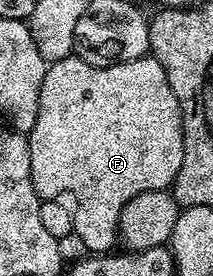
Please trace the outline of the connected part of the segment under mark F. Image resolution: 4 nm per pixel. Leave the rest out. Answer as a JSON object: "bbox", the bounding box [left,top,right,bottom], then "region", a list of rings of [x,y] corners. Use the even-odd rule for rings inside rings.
{"bbox":[28,55,184,255],"region":[[[77,55],[49,62],[40,87],[40,111],[28,140],[32,187],[46,203],[61,193],[74,197],[72,231],[84,239],[84,247],[90,255],[106,255],[115,248],[119,240],[120,211],[128,199],[136,199],[136,195],[144,195],[144,191],[169,190],[184,159],[180,103],[176,103],[176,95],[172,95],[172,87],[168,87],[164,67],[160,67],[153,55],[108,67],[89,65]]]}

